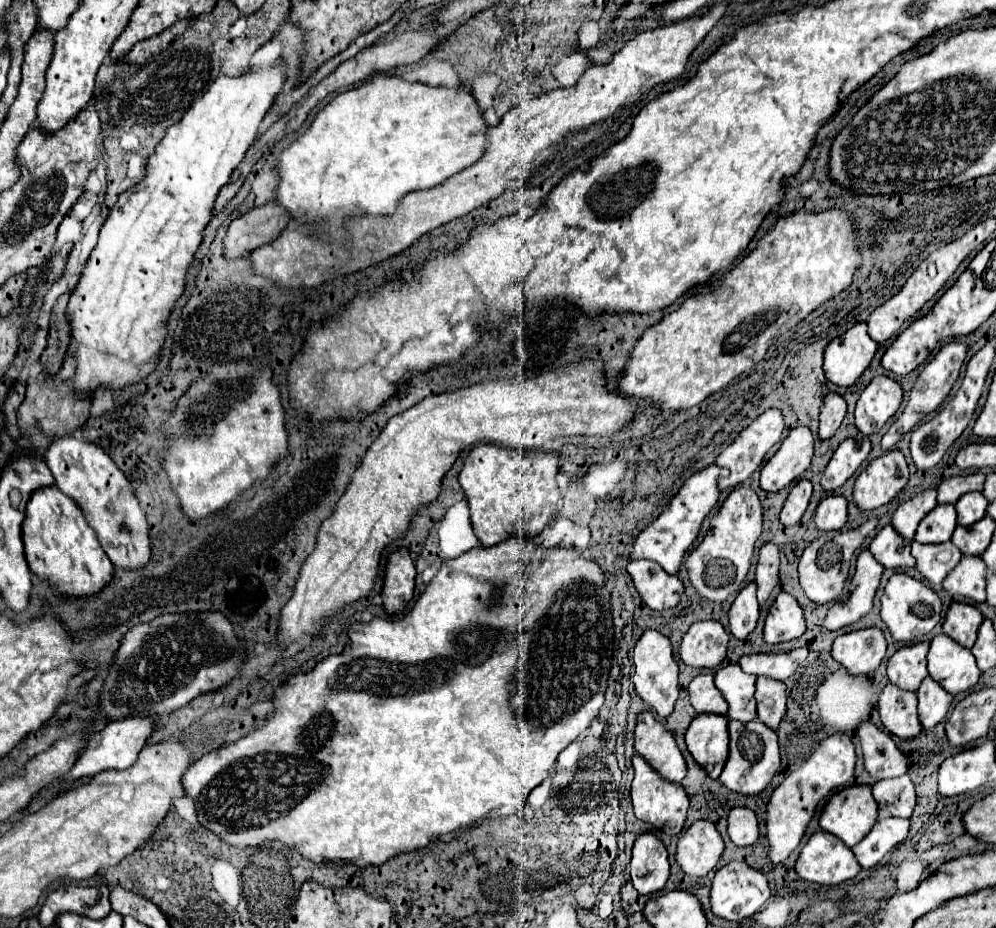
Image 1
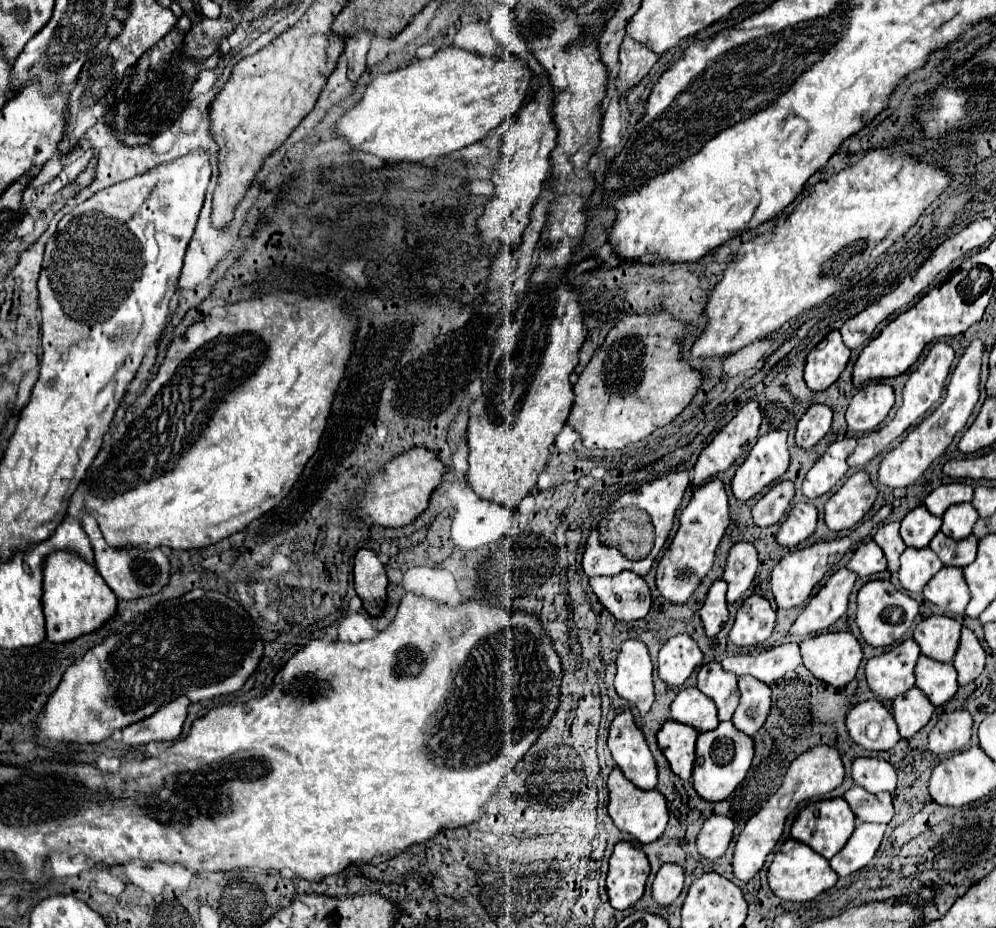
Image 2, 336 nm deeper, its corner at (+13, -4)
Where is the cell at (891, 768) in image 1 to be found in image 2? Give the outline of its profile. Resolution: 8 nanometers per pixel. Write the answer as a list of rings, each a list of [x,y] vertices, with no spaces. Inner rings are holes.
[[[857,758],[853,762],[851,776],[857,786],[865,788],[871,794],[877,794],[877,792],[893,794],[897,784],[897,772],[893,764],[881,758]]]

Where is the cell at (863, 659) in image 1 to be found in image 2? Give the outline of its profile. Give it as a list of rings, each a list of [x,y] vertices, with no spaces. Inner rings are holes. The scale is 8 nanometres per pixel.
[[[825,632],[813,638],[807,638],[799,644],[801,648],[801,658],[803,658],[803,666],[819,680],[835,686],[835,688],[843,688],[847,682],[851,682],[857,674],[857,668],[861,664],[863,652],[861,652],[861,644],[859,640],[851,634],[851,632]]]

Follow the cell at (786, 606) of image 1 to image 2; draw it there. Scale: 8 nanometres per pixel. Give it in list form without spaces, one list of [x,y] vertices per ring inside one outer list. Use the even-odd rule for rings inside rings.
[[[749,596],[737,610],[729,638],[737,646],[751,646],[767,640],[775,626],[775,610],[763,596]]]

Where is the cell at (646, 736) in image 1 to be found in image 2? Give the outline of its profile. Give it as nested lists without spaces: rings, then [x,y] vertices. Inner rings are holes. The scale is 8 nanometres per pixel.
[[[623,710],[615,716],[609,728],[609,750],[617,768],[637,786],[657,786],[657,766],[643,732],[635,726],[631,710]]]

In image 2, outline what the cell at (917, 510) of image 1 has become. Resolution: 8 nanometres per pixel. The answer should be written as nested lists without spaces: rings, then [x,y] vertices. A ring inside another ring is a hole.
[[[887,522],[887,524],[879,526],[873,540],[885,552],[887,562],[889,562],[889,572],[897,572],[899,570],[899,556],[907,548],[899,536],[899,522]]]

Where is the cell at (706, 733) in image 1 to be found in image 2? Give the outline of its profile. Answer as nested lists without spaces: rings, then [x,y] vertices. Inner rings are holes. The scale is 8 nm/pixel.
[[[669,720],[663,724],[663,728],[657,734],[657,744],[663,756],[667,758],[671,770],[681,776],[683,780],[689,780],[693,760],[695,760],[695,740],[697,740],[697,730]]]

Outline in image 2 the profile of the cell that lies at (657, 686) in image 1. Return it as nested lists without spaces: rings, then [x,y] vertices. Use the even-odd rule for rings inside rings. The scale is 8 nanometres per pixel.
[[[623,642],[617,656],[615,690],[621,698],[633,702],[641,716],[649,712],[653,704],[653,666],[643,642]]]

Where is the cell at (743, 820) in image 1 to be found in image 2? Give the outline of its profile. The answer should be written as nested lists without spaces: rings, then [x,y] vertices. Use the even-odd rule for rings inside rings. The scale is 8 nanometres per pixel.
[[[711,816],[705,820],[699,836],[697,836],[697,850],[703,858],[715,860],[721,858],[731,842],[735,822],[729,816]]]

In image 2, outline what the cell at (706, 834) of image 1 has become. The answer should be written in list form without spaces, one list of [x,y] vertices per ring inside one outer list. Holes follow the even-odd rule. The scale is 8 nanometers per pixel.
[[[663,864],[653,880],[653,900],[659,906],[669,906],[683,890],[683,868],[677,864]]]

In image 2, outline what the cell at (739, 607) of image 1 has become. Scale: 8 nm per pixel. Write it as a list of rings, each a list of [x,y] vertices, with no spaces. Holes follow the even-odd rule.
[[[715,580],[707,592],[707,598],[705,598],[701,610],[699,610],[705,634],[709,638],[713,638],[729,618],[725,592],[727,592],[727,584],[723,580]]]

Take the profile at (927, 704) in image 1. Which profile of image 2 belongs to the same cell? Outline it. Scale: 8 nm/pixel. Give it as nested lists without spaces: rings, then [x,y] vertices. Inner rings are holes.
[[[911,688],[905,696],[897,696],[893,700],[893,716],[897,714],[901,738],[911,738],[917,734],[931,720],[933,710],[933,704],[929,704],[927,696],[919,688]]]

